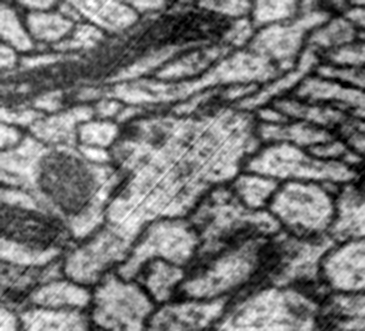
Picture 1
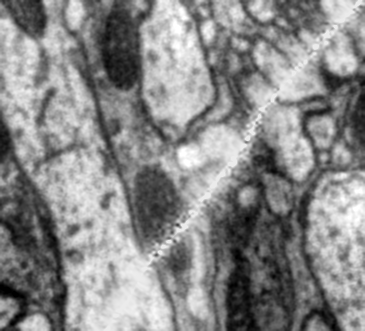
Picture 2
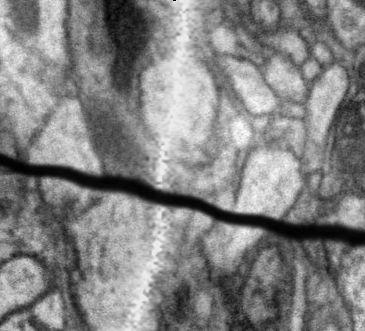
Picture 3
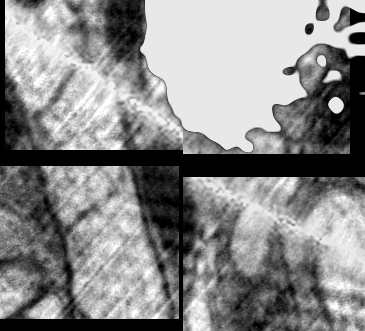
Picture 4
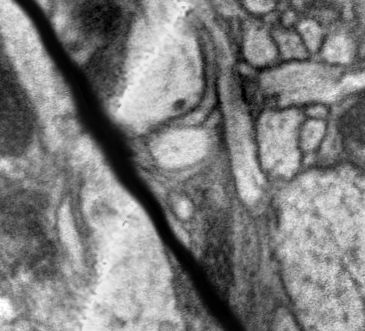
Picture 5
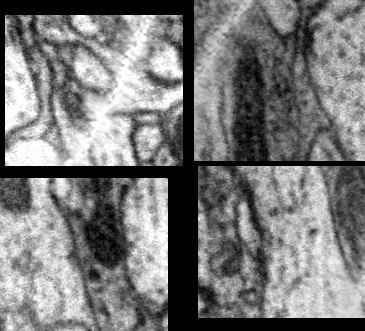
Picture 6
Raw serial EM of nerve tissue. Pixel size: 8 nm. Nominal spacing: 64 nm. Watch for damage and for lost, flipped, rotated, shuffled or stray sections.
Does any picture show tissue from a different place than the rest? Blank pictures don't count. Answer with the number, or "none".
1

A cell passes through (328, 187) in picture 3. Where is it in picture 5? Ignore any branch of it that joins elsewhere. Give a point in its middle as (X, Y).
(333, 145)

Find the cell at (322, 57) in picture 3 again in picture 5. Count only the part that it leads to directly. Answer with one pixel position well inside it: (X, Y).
(314, 34)

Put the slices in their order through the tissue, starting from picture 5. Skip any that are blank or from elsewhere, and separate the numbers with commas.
5, 6, 2, 4, 3

